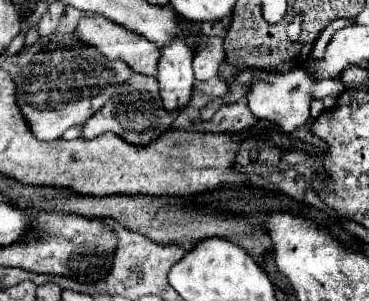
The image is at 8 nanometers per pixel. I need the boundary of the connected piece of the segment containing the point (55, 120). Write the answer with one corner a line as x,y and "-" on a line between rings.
63,34
47,40
31,62
19,70
17,108
29,120
37,140
55,140
67,128
85,124
117,92
133,72
125,62
101,56
93,46
81,44
75,34

